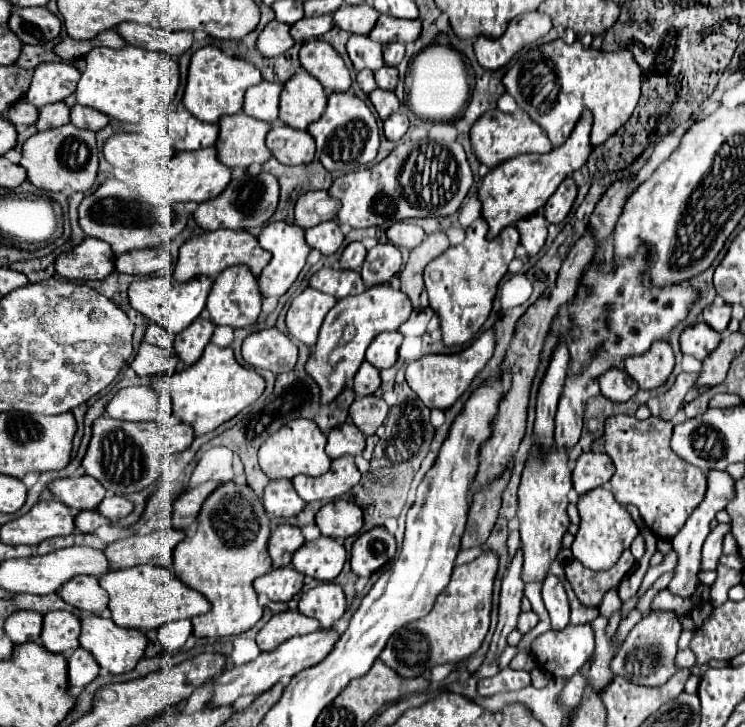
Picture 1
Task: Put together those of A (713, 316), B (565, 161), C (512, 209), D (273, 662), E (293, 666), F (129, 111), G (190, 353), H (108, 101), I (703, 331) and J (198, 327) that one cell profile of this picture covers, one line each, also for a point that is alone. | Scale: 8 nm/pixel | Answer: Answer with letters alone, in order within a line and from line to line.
A
B C
D E
F H
G J
I

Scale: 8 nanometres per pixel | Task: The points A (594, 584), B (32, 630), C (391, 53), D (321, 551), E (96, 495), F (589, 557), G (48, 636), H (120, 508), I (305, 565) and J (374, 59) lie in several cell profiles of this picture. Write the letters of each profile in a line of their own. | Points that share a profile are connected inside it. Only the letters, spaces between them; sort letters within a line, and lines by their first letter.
A
B
C
D I
E
F
G
H
J

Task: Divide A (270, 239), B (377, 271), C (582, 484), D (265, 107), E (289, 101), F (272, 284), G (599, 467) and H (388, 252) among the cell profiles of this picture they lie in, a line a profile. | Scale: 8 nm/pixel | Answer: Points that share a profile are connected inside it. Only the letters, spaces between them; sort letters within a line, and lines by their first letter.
A F
B H
C G
D
E

